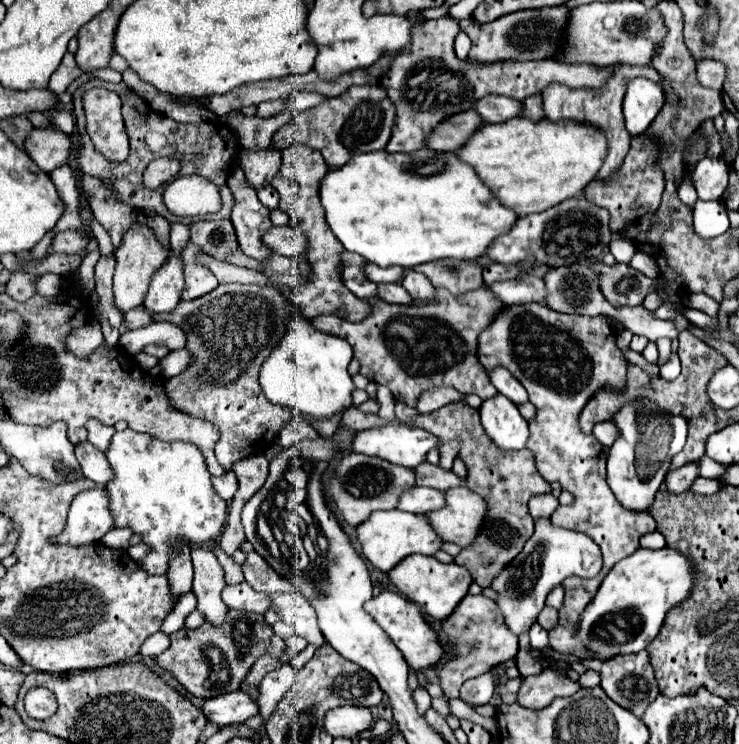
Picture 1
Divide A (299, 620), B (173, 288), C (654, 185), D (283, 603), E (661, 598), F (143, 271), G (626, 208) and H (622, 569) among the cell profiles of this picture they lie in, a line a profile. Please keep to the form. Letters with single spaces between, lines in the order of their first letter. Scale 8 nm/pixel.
A D
B
C G
E H
F

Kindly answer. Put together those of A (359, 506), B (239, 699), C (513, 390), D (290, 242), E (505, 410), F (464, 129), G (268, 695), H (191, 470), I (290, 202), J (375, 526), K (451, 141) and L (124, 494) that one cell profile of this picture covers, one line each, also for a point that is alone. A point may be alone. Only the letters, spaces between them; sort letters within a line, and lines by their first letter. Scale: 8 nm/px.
A
B
C
D
E
F K
G
H L
I
J

